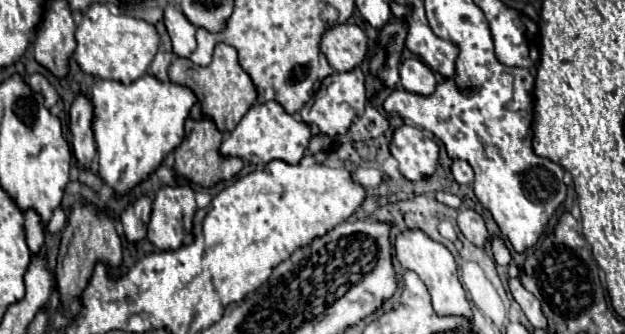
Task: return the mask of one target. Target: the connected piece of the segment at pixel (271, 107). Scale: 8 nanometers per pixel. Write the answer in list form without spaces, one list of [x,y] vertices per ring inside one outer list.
[[[277,101],[255,103],[239,121],[239,125],[225,133],[221,143],[221,155],[225,157],[241,157],[243,161],[251,163],[269,163],[273,159],[281,159],[287,163],[299,163],[307,151],[311,141],[311,127],[305,125],[301,119],[285,113],[283,105]]]

